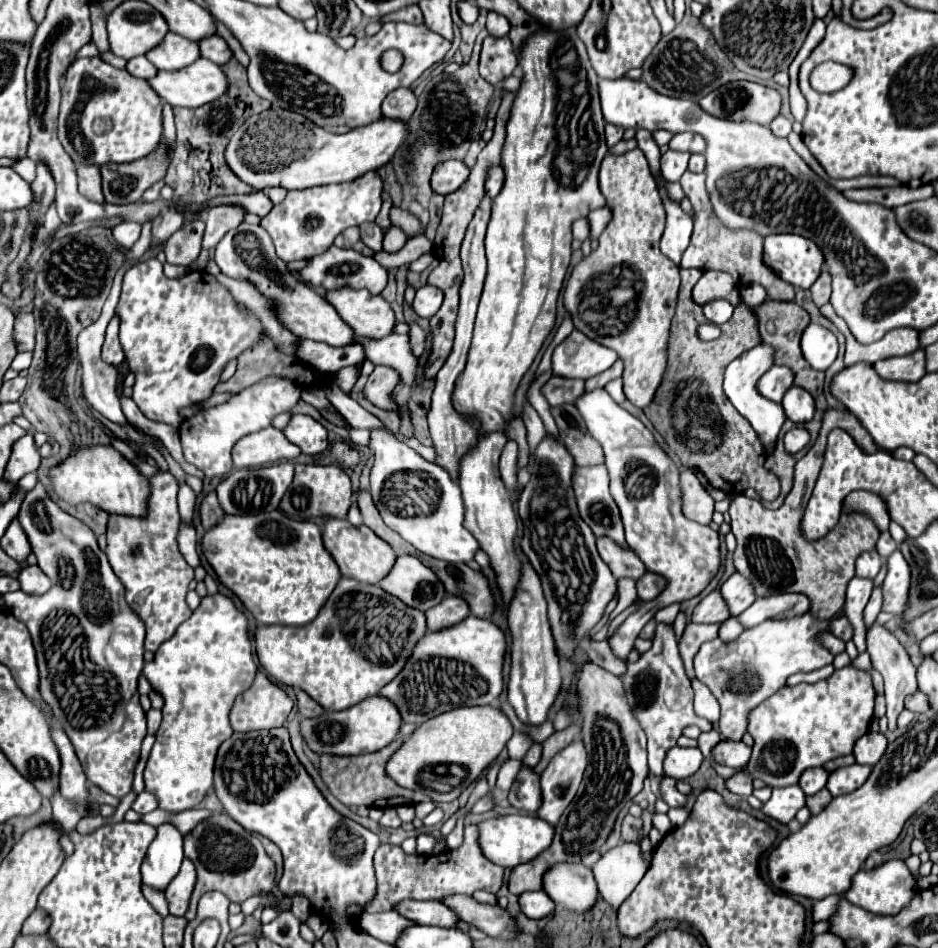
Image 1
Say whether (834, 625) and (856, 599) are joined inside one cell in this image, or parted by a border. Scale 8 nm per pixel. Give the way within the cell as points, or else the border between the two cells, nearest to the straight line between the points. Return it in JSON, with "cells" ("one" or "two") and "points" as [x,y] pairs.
{"cells":"two","points":[[841,614],[844,614],[849,619],[849,622],[853,627],[852,640]]}

